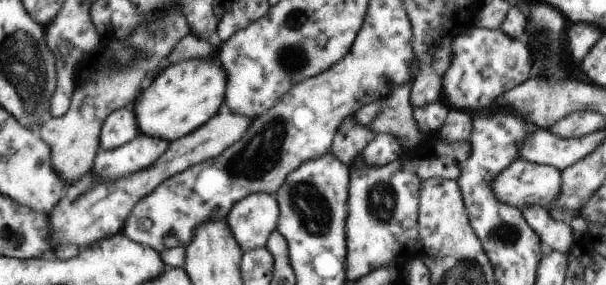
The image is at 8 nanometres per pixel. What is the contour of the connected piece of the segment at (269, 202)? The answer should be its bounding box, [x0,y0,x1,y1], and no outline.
[225,192,279,252]

